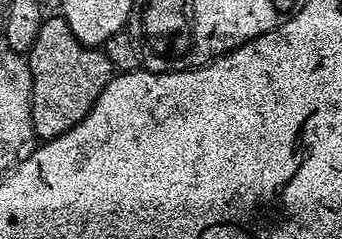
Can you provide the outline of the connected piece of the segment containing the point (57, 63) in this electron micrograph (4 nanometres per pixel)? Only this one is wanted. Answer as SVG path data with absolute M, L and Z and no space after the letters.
M52 16L48 24L44 24L44 32L40 32L40 40L36 40L36 48L28 55L30 79L34 95L32 96L32 120L35 131L42 134L57 134L59 130L71 126L86 111L94 97L104 88L104 84L116 73L114 61L105 45L93 46L82 42L65 17Z

